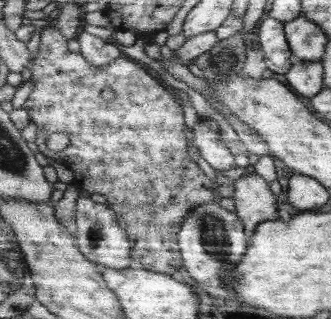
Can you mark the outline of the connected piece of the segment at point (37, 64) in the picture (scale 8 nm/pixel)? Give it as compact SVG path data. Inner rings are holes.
M53 25L49 26L46 30L42 30L41 44L38 56L31 62L30 68L32 68L32 81L35 83L35 87L29 100L25 103L24 107L30 113L34 123L38 126L38 137L36 143L39 146L41 153L55 160L59 164L66 166L74 174L73 183L78 185L81 191L86 191L88 194L99 193L106 198L106 205L115 207L118 214L118 221L121 222L122 229L127 234L129 241L131 242L132 260L138 263L142 269L158 269L158 273L170 273L174 275L174 271L182 269L182 253L178 246L178 232L181 227L181 223L189 215L190 211L194 208L205 204L206 202L220 201L220 193L216 191L217 183L212 182L186 155L186 135L184 135L184 117L182 117L182 109L178 107L176 99L162 87L156 83L156 79L152 79L142 67L140 62L130 59L127 55L120 55L114 61L110 61L108 65L104 67L94 66L87 58L81 53L74 53L68 50L67 39L56 29ZM108 87L114 91L114 99L105 101L102 95L102 89ZM65 132L71 142L70 149L62 150L62 152L53 152L51 146L54 133ZM156 261L164 261L164 267L156 267Z

